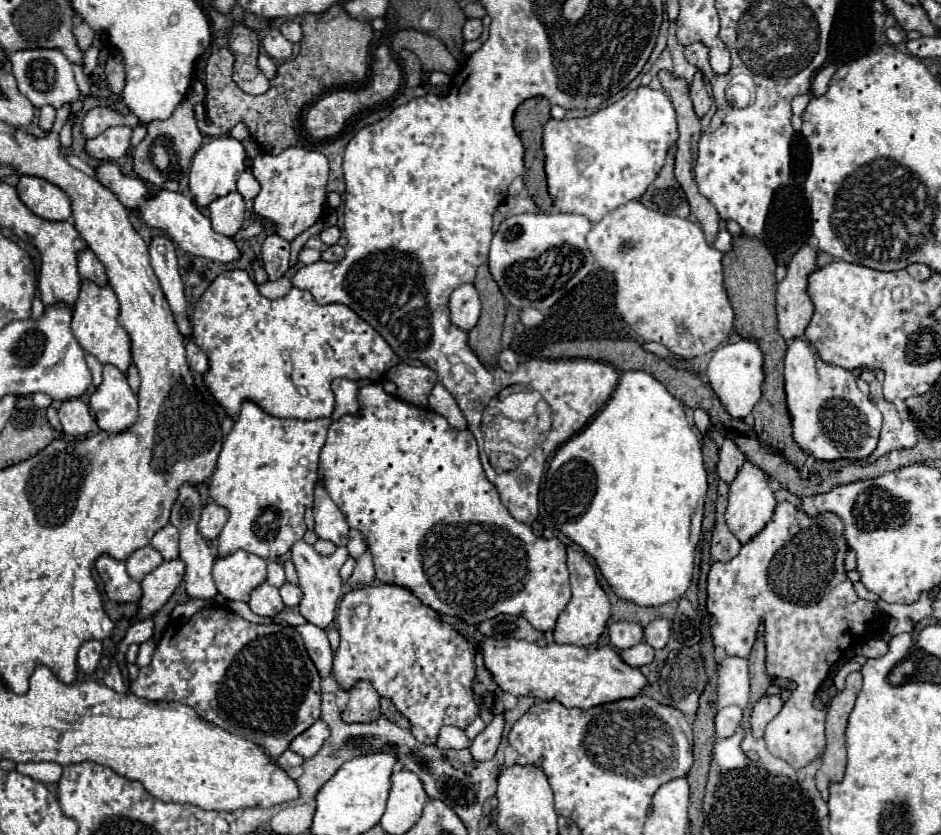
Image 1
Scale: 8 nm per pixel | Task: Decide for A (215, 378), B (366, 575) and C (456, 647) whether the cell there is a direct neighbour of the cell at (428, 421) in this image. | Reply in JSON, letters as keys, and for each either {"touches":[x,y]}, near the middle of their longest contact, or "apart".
{"A":{"touches":[371,382]},"B":{"touches":[373,563]},"C":{"touches":[411,592]}}

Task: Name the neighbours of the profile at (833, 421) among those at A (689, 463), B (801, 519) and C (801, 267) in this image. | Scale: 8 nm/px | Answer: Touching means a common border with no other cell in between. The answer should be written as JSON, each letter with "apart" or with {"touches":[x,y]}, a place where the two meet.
{"A":"apart","B":"apart","C":{"touches":[795,337]}}

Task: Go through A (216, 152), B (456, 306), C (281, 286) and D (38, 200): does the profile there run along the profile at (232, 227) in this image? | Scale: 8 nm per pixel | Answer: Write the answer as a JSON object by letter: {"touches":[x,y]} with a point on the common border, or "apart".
{"A":{"touches":[220,196]},"B":"apart","C":"apart","D":"apart"}

